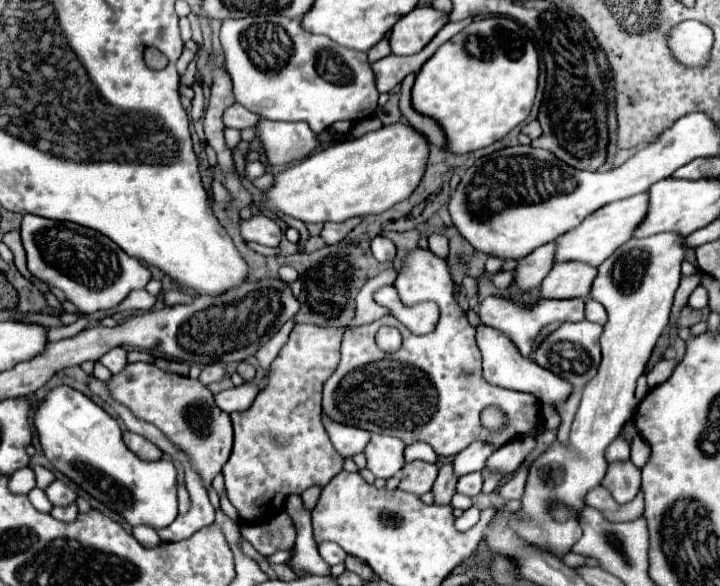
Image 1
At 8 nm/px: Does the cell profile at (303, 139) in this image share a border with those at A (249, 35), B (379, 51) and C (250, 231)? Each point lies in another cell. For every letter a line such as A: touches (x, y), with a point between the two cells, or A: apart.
A: touches (291, 121)
B: apart
C: apart

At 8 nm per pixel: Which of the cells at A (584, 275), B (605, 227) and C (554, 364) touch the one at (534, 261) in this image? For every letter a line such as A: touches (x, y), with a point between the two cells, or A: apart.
A: touches (546, 274)
B: touches (553, 253)
C: apart

